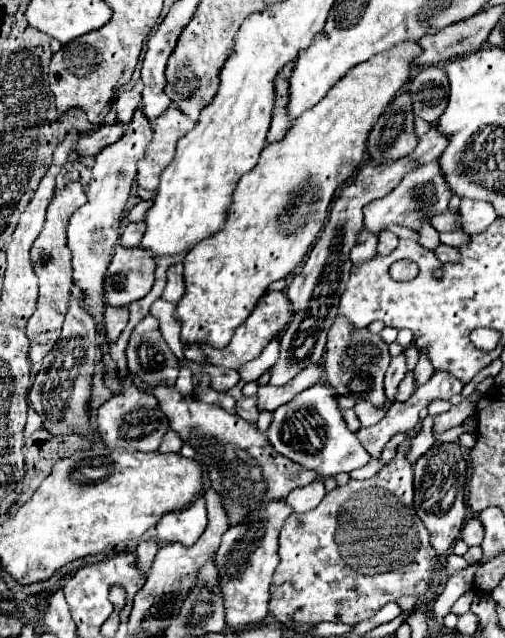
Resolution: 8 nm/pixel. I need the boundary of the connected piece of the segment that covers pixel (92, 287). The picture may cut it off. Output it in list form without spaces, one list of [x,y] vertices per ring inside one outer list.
[[[136,108],[134,118],[124,132],[124,136],[106,146],[98,156],[96,164],[92,168],[92,180],[88,184],[88,202],[80,206],[68,224],[68,248],[72,250],[72,264],[74,264],[74,282],[86,296],[86,306],[92,312],[94,320],[102,322],[102,310],[104,310],[104,290],[102,282],[106,276],[106,268],[110,264],[114,246],[120,236],[120,218],[126,206],[126,200],[130,196],[132,182],[136,178],[136,162],[146,156],[146,146],[150,144],[154,130],[142,108]]]

